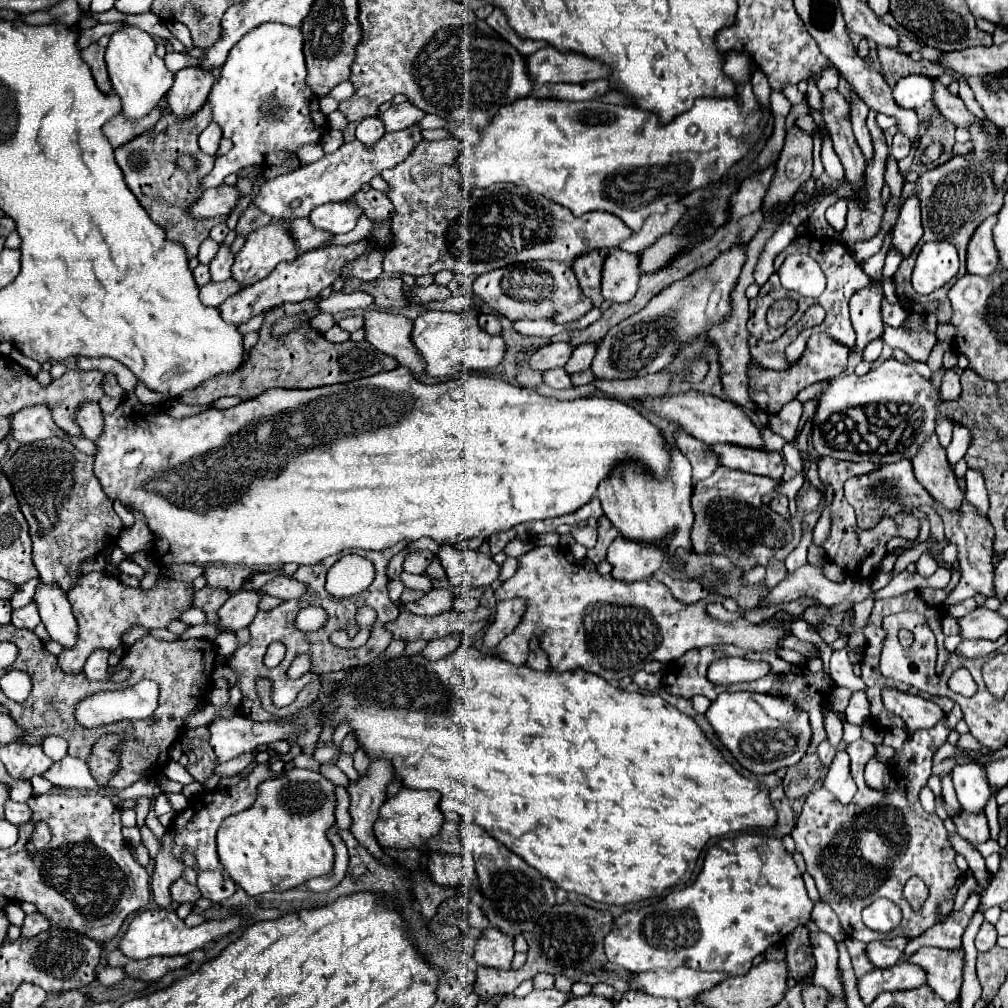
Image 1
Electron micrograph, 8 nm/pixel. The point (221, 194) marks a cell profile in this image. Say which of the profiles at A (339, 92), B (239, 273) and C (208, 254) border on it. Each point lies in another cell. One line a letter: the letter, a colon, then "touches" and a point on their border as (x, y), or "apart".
A: apart
B: apart
C: apart

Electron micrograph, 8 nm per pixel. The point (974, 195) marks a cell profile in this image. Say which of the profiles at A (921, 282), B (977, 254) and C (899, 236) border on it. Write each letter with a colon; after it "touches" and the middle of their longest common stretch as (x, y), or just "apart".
A: touches (952, 245)
B: touches (970, 240)
C: touches (919, 212)

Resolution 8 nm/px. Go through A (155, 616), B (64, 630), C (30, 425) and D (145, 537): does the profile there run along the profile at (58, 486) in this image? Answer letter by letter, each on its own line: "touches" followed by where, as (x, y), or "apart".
A: touches (73, 584)
B: touches (56, 585)
C: touches (45, 439)
D: touches (118, 535)

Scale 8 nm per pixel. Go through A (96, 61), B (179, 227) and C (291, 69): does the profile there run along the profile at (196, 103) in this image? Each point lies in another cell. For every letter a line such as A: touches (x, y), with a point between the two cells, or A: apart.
A: apart
B: touches (189, 117)
C: touches (210, 90)

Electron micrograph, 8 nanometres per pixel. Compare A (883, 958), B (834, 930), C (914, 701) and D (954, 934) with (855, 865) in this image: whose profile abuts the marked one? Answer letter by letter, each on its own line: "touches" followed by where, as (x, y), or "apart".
A: touches (889, 938)
B: touches (836, 915)
C: touches (929, 727)
D: touches (923, 931)

